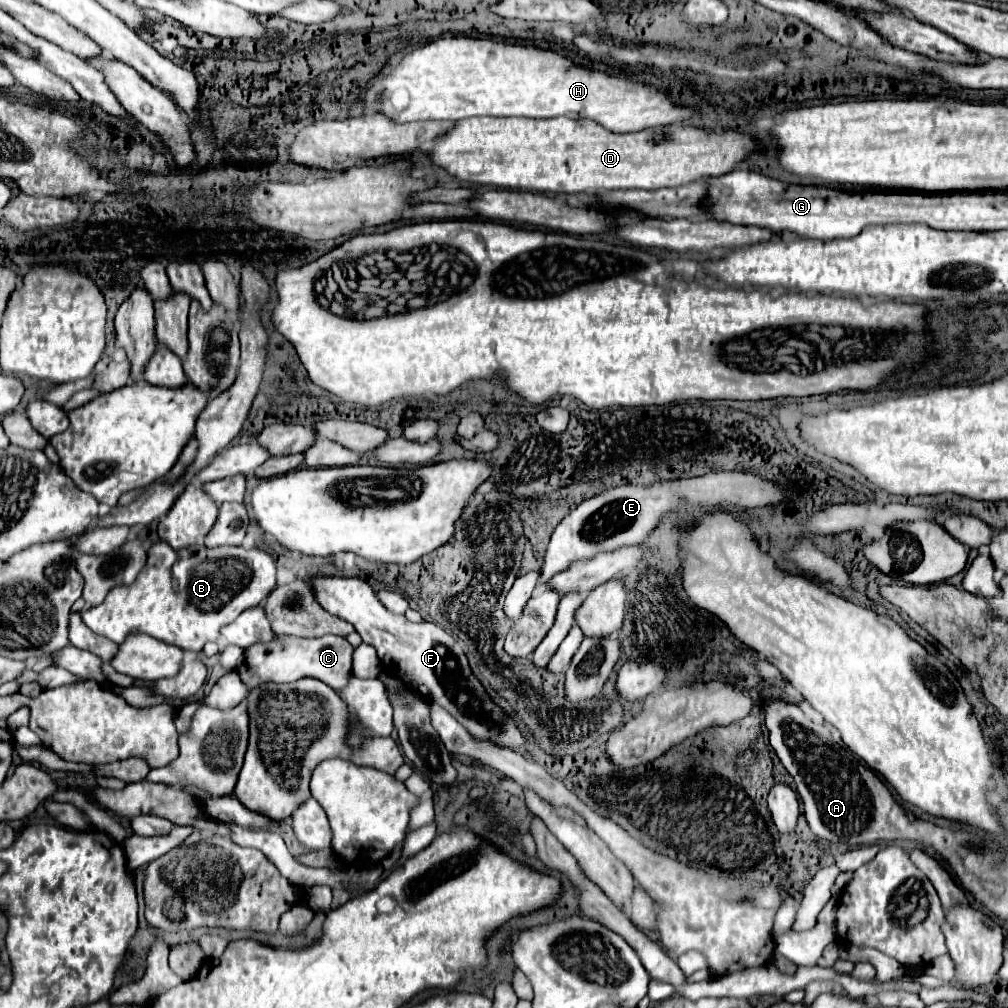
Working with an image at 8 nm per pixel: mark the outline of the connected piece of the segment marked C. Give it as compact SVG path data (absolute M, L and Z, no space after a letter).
M282 636L272 642L258 642L242 654L238 662L238 674L246 686L258 686L258 682L294 682L304 676L318 678L330 688L340 690L346 686L346 678L352 676L352 652L354 648L342 636L320 636L320 638L294 638Z

